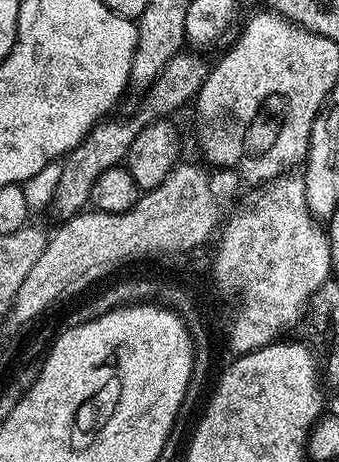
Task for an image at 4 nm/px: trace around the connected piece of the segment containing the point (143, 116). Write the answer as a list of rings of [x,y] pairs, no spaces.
[[[189,51],[179,52],[172,58],[172,62],[168,62],[168,66],[158,76],[157,82],[145,93],[146,98],[142,102],[142,109],[131,120],[120,124],[114,120],[115,118],[110,118],[105,122],[98,123],[61,161],[60,183],[56,185],[56,194],[52,205],[53,211],[58,211],[57,219],[59,221],[71,220],[90,204],[94,180],[100,178],[100,174],[104,174],[104,170],[119,167],[125,161],[136,134],[140,134],[140,130],[144,126],[148,126],[154,120],[169,117],[171,115],[169,112],[184,107],[186,100],[193,101],[197,97],[199,90],[204,86],[211,65],[205,64],[200,57],[193,56],[193,54],[198,54]]]

